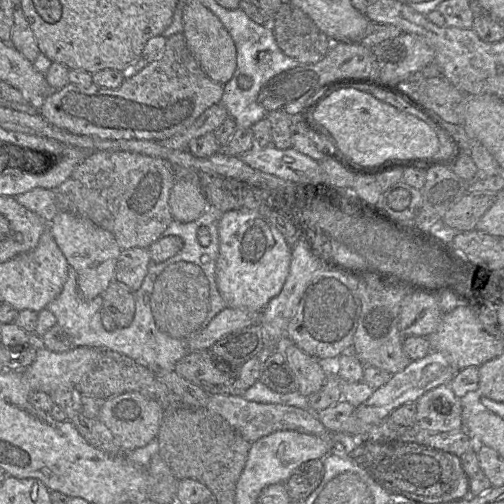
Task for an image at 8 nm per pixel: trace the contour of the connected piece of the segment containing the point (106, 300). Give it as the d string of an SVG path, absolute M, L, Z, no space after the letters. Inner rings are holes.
M113 280L102 297L103 312L113 319L117 328L129 327L135 317L135 293L125 284Z

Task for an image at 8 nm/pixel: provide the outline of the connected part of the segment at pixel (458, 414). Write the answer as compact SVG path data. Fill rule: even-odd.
M440 385L416 401L415 427L428 432L451 432L463 429L462 405L449 385Z

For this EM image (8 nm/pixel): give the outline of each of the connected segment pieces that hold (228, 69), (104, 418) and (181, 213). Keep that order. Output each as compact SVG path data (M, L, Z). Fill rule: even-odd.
M191 2L183 9L183 34L187 45L205 74L214 82L225 85L233 76L236 66L234 41L221 21L199 2Z
M126 392L100 402L98 419L110 430L123 452L142 448L157 438L165 410L154 399L139 392Z
M199 177L176 179L170 192L168 204L175 221L190 223L200 218L209 204L203 194Z

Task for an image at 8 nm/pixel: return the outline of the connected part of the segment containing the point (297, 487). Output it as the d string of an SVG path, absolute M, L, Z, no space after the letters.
M310 460L302 464L285 482L293 503L302 503L320 484L323 460Z

